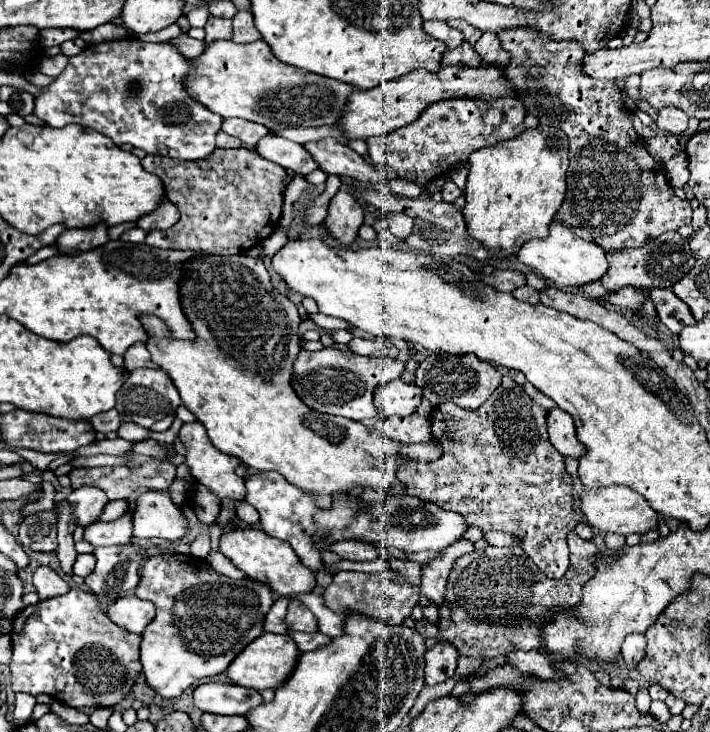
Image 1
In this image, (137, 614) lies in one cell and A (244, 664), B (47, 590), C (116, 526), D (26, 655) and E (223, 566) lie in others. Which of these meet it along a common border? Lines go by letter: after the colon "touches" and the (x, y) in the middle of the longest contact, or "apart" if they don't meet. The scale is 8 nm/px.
A: apart
B: apart
C: apart
D: touches (120, 626)
E: apart

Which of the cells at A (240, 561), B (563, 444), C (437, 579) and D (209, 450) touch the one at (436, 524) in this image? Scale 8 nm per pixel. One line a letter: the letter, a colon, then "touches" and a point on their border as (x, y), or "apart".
A: touches (289, 546)
B: apart
C: touches (449, 544)
D: touches (244, 488)

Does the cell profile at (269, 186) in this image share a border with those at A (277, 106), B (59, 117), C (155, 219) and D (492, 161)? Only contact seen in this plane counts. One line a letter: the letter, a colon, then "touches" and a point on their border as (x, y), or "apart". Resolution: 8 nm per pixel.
A: apart
B: touches (181, 159)
C: touches (173, 223)
D: apart

